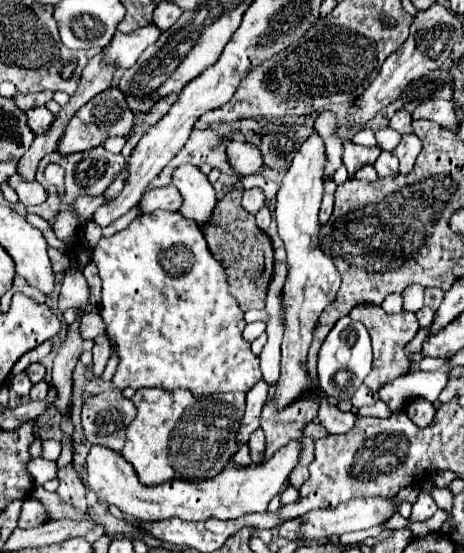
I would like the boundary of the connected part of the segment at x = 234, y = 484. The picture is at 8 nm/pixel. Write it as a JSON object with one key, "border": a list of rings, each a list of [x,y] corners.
{"border":[[[299,440],[291,442],[263,464],[255,464],[249,468],[227,466],[227,470],[221,470],[211,480],[171,480],[157,486],[145,486],[139,482],[139,478],[135,478],[135,470],[131,470],[131,466],[127,466],[127,462],[123,462],[117,452],[91,446],[91,452],[87,456],[87,470],[89,486],[97,494],[99,502],[117,506],[129,518],[135,518],[139,522],[159,522],[175,516],[187,522],[205,522],[209,518],[235,520],[245,514],[265,512],[271,498],[279,494],[279,488],[285,484],[289,472],[295,468],[295,458],[299,458]]]}

